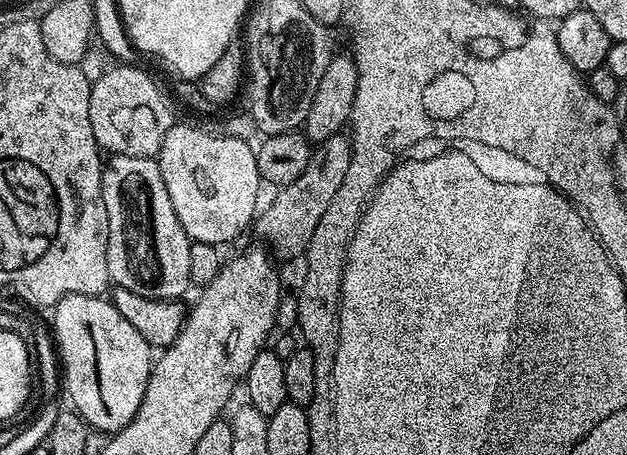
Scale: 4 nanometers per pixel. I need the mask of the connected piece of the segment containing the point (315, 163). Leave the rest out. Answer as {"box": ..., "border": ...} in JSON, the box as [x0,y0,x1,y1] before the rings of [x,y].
{"box":[253,134,351,257],"border":[[[340,134],[329,138],[324,144],[318,145],[312,151],[309,158],[309,166],[305,166],[305,170],[301,170],[301,178],[297,178],[297,182],[282,185],[278,189],[279,192],[265,207],[256,215],[253,221],[253,232],[256,232],[262,243],[275,244],[274,255],[279,256],[299,256],[302,257],[306,253],[309,246],[309,238],[313,238],[313,230],[317,230],[317,222],[321,222],[321,214],[325,214],[325,210],[329,210],[329,202],[333,202],[333,194],[337,194],[341,182],[345,182],[345,170],[349,170],[349,162],[351,161],[351,141],[346,135]]]}

